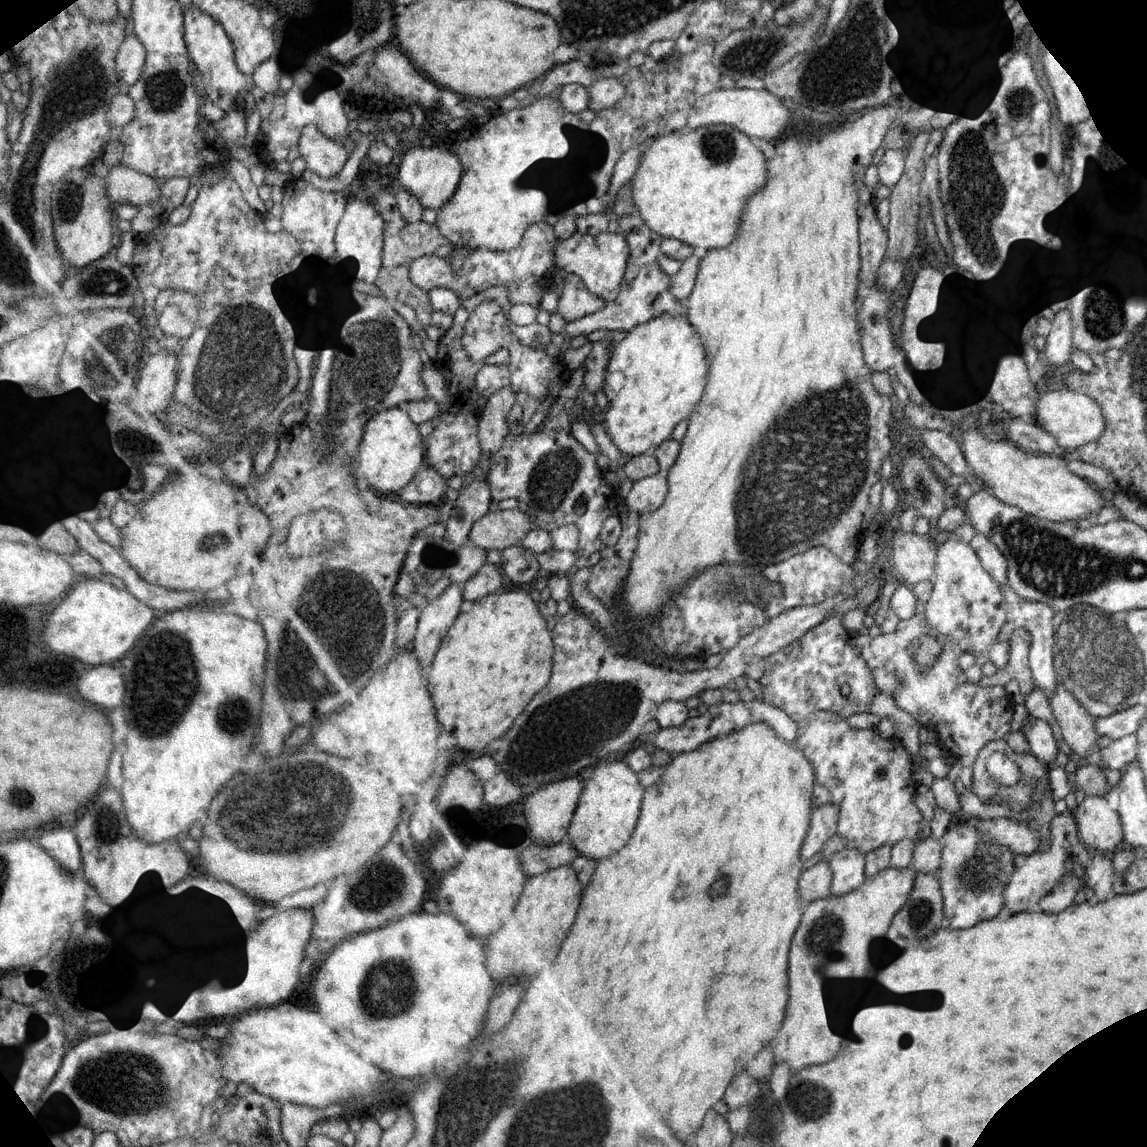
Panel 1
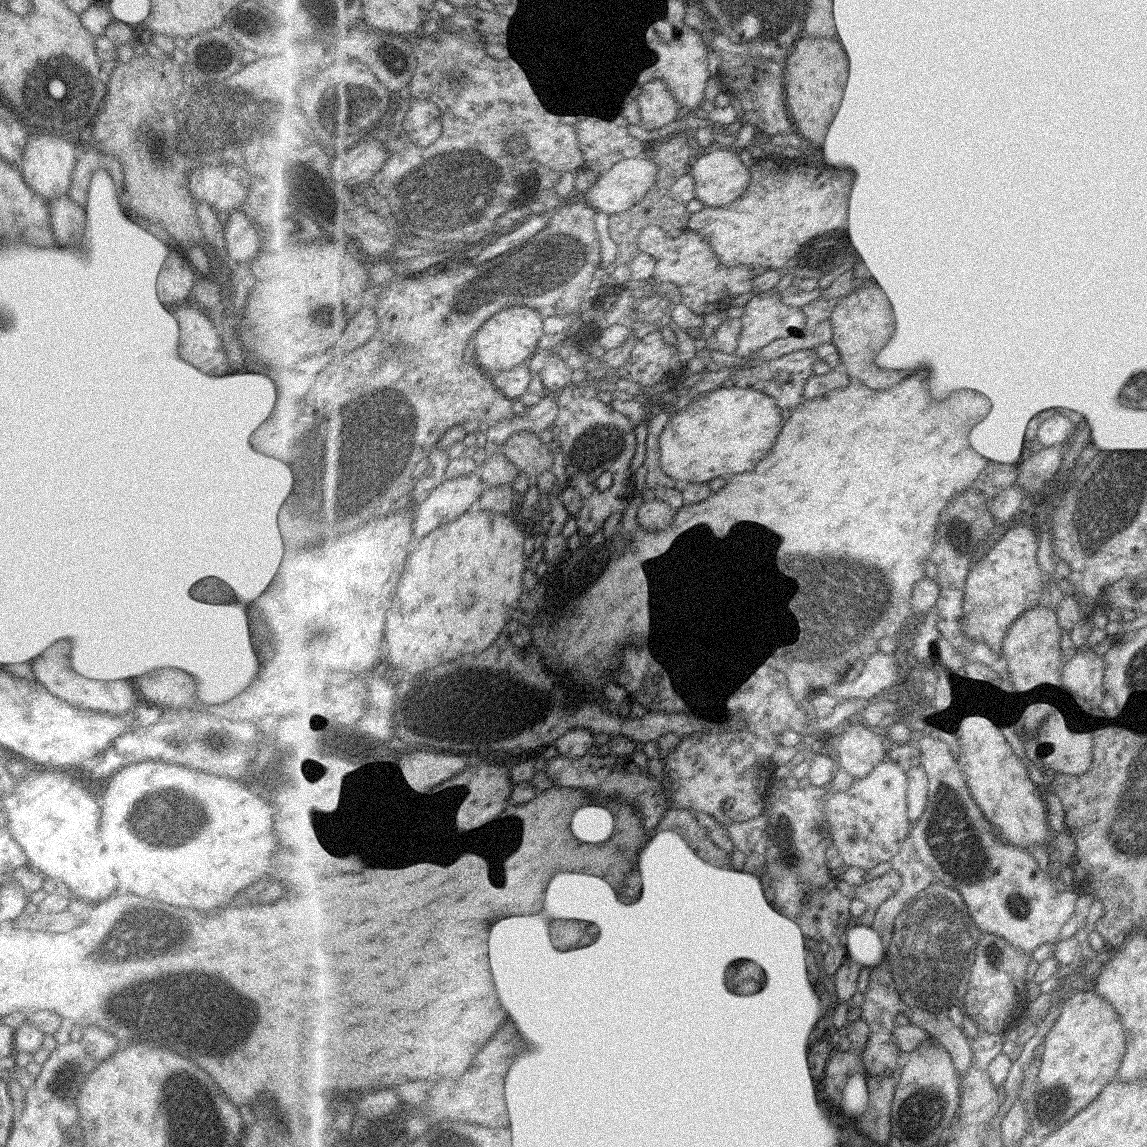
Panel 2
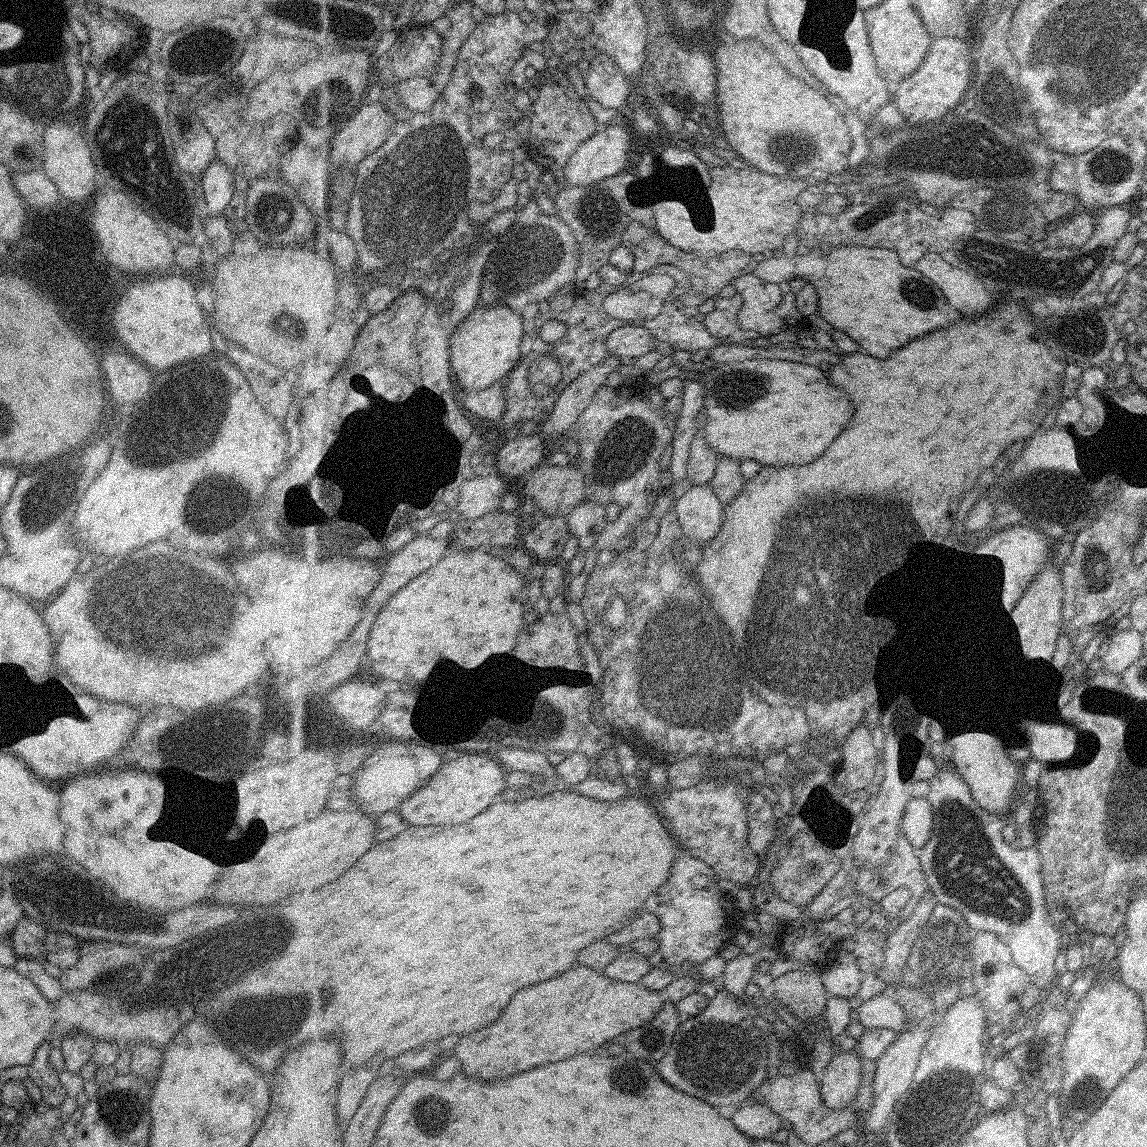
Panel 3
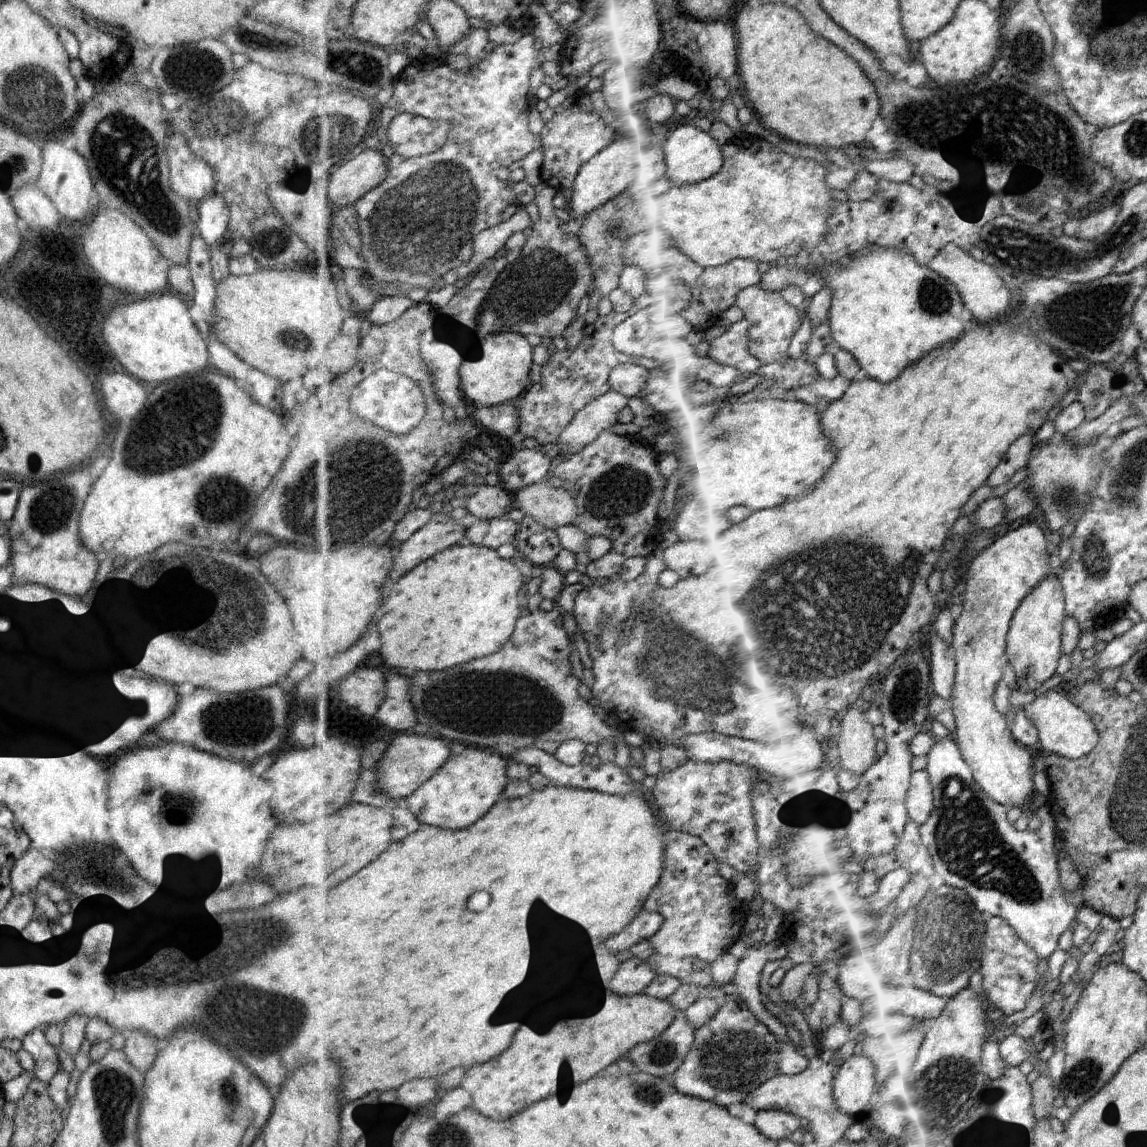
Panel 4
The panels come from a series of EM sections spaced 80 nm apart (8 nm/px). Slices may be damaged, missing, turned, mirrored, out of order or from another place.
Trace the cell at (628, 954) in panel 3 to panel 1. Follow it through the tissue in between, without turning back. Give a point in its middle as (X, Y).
(849, 866)

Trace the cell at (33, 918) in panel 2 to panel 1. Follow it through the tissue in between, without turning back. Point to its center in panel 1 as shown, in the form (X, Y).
(394, 1139)

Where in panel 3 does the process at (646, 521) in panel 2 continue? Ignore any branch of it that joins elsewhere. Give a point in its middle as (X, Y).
(702, 512)

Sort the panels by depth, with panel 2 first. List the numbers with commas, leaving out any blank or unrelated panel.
2, 1, 4, 3

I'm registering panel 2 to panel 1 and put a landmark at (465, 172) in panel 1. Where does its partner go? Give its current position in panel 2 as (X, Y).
(748, 191)

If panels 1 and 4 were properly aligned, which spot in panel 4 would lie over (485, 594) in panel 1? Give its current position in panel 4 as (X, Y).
(492, 545)

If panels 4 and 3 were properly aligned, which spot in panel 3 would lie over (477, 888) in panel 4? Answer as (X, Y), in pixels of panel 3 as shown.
(473, 880)

